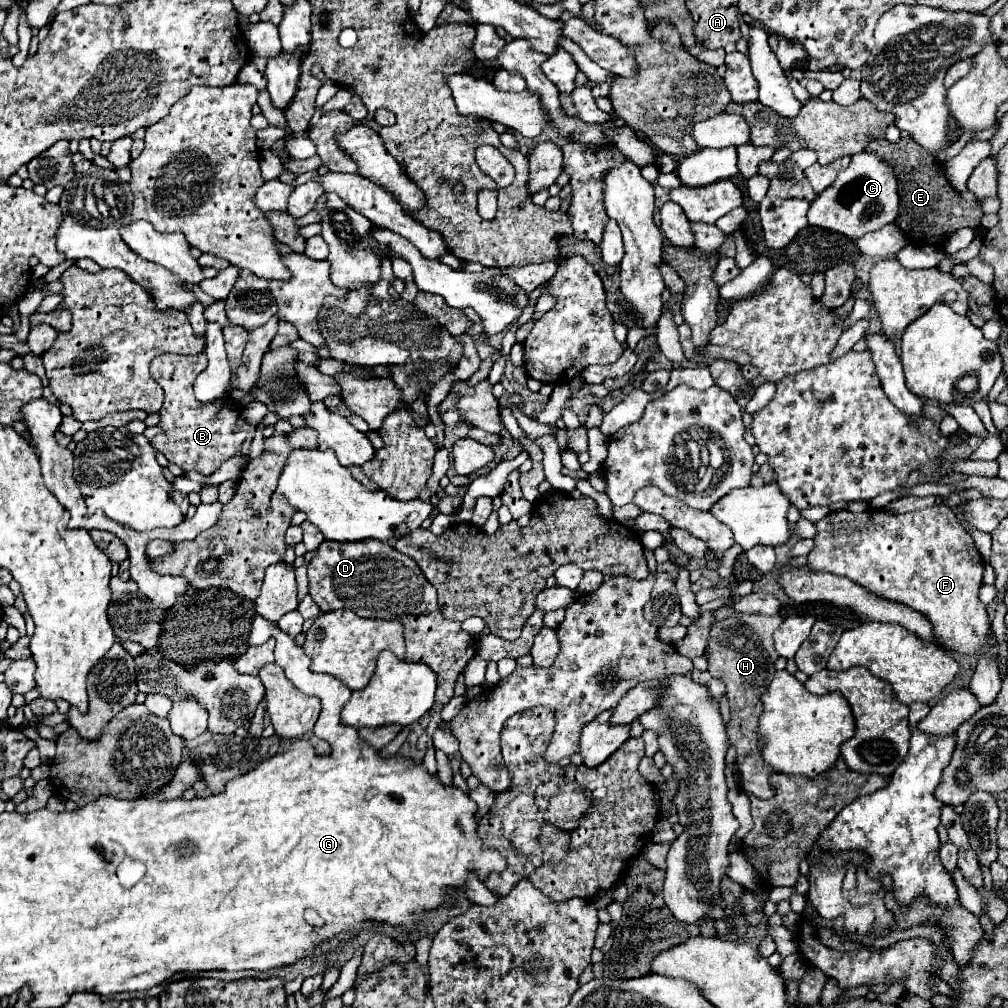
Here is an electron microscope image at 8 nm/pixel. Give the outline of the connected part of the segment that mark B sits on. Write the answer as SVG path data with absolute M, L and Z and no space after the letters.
M160 354L152 360L150 374L166 394L164 406L158 412L160 414L158 426L164 432L152 438L152 446L182 470L186 472L196 470L204 476L210 476L222 466L222 462L232 458L248 438L254 436L254 424L242 418L240 404L232 396L226 396L210 404L202 404L194 398L192 382L204 370L206 370L206 354L196 356Z

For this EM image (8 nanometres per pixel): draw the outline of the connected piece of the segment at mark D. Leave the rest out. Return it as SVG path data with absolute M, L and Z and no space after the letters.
M324 540L318 548L318 554L308 564L308 580L310 580L310 596L320 606L322 612L348 608L364 618L382 618L396 620L404 626L404 644L406 644L406 662L424 662L438 676L436 702L446 704L454 694L456 678L462 674L464 666L476 656L476 638L460 628L460 622L446 620L436 604L436 588L426 580L418 564L406 554L396 552L392 546L376 540L364 542L332 542Z

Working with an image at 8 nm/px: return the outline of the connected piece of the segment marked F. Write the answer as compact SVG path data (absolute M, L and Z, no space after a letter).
M936 504L924 510L912 512L912 520L900 522L898 514L890 510L866 510L860 514L838 510L834 514L824 516L816 522L818 534L814 536L814 548L808 554L806 568L812 572L832 572L836 576L846 576L856 584L868 588L874 594L880 594L888 600L898 600L918 612L922 612L938 632L938 640L944 648L952 648L958 652L974 652L988 642L990 622L984 604L978 598L978 590L982 586L984 562L980 552L974 558L974 540L970 532L958 522L952 508L944 504Z

